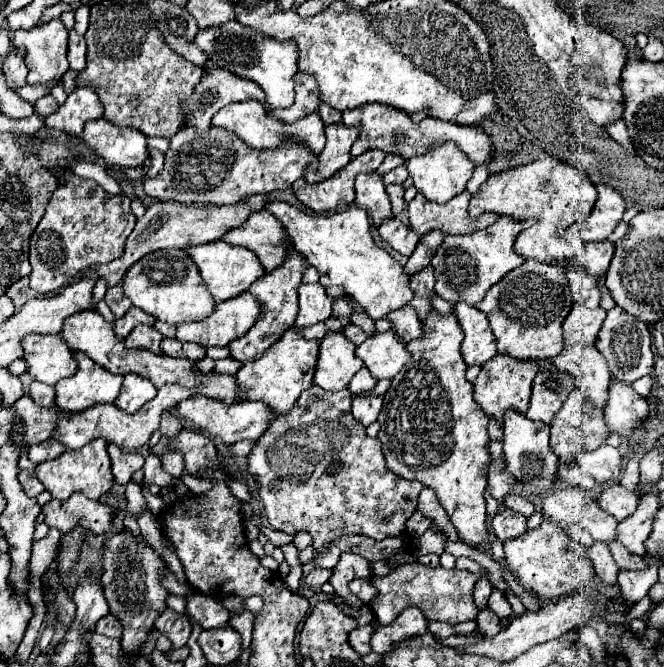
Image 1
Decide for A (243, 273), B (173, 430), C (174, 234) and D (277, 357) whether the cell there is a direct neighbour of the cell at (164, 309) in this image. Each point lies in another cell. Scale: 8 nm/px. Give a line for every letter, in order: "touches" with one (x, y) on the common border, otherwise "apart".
A: touches (199, 275)
B: apart
C: touches (147, 254)
D: apart

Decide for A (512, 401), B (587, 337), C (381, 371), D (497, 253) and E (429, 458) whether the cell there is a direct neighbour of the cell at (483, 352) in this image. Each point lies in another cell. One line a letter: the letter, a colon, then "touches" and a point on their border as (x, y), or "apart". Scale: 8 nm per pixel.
A: touches (489, 359)
B: apart
C: apart
D: touches (464, 301)
E: touches (462, 339)

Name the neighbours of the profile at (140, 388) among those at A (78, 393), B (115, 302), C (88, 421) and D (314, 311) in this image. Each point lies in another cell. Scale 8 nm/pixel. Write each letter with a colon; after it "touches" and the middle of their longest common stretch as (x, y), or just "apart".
A: touches (120, 389)
B: apart
C: touches (138, 409)
D: apart

